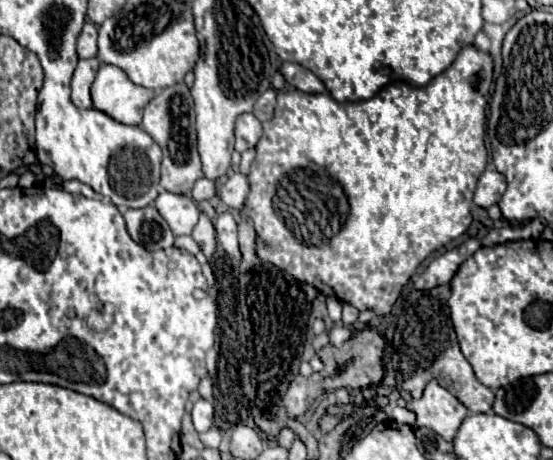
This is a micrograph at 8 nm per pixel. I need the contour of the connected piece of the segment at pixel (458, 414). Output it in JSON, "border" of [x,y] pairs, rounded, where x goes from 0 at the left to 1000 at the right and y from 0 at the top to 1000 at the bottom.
{"border":[[[779,826],[761,861],[761,870],[747,870],[736,887],[754,904],[747,930],[776,930],[808,961],[819,961],[826,930],[844,904],[841,883],[805,843]]]}

